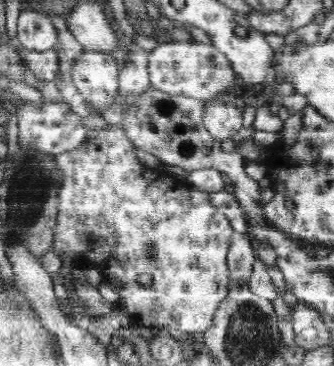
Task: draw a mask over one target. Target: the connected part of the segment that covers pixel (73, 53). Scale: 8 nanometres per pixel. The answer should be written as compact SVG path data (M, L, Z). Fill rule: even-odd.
M52 16L50 22L55 28L55 36L58 39L58 42L54 44L54 50L58 53L58 60L60 60L59 71L66 80L72 83L71 64L79 54L82 54L85 48L70 31L70 25L64 26L62 16Z

